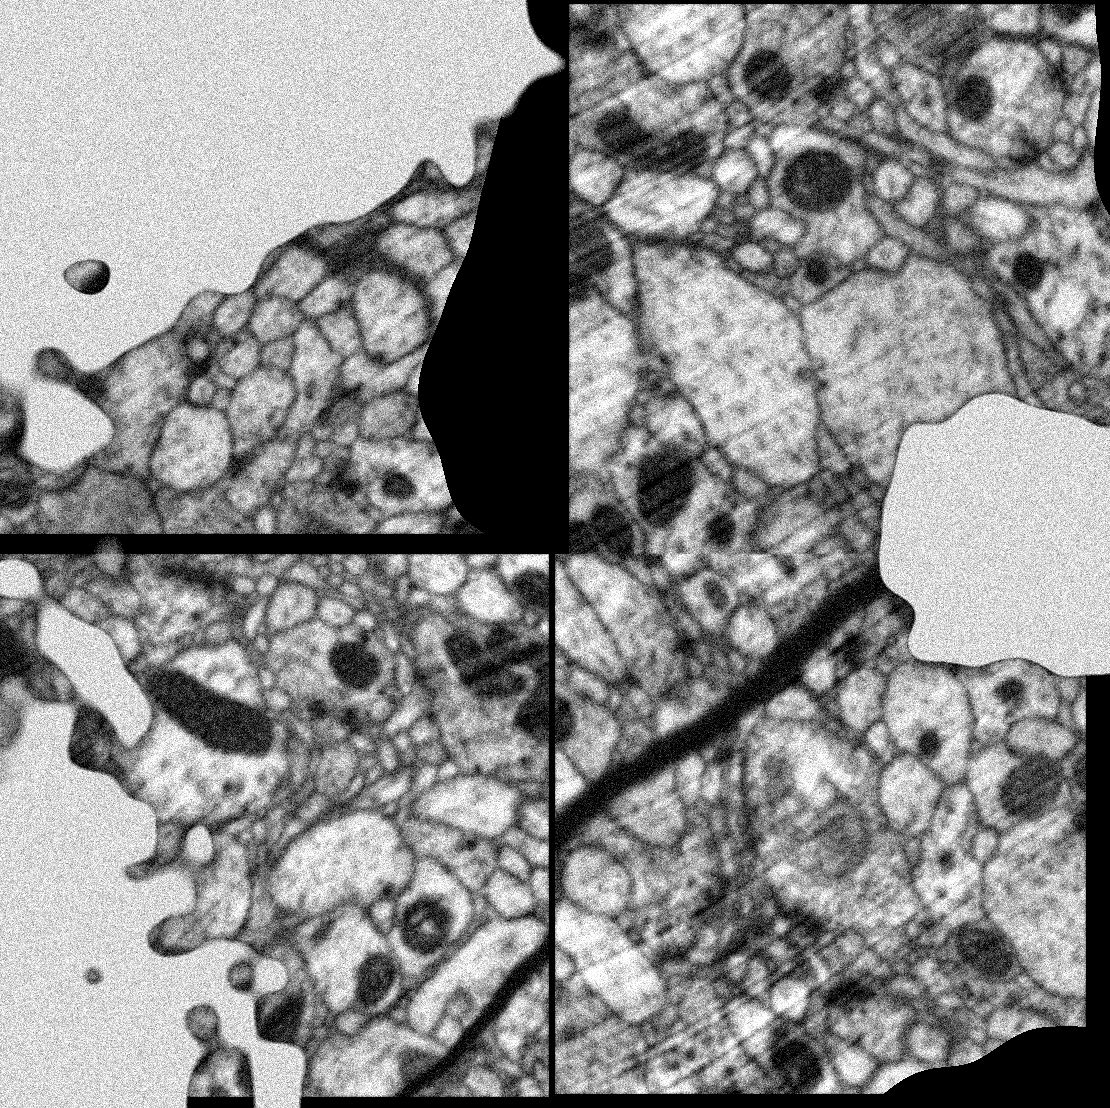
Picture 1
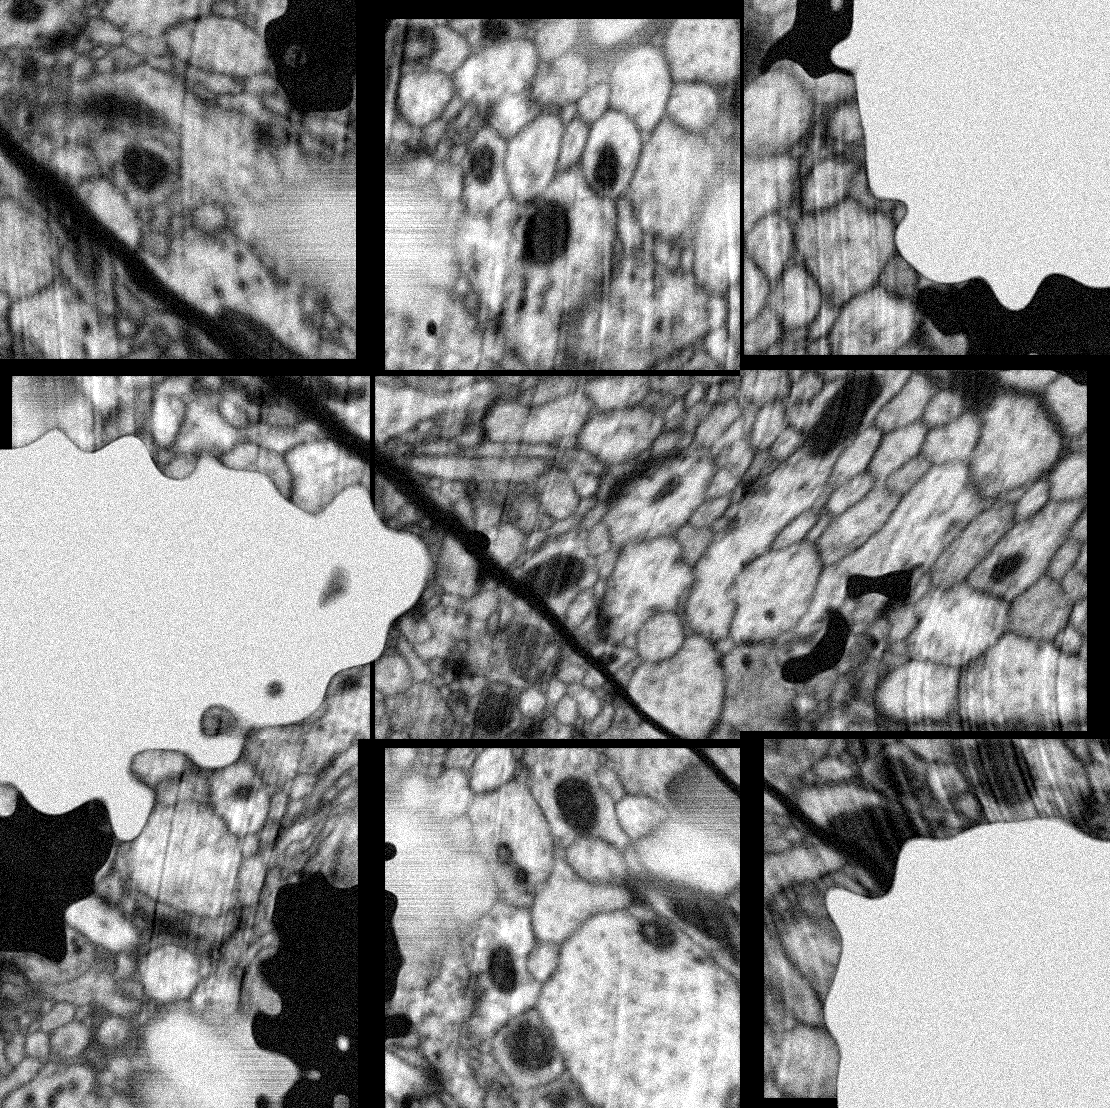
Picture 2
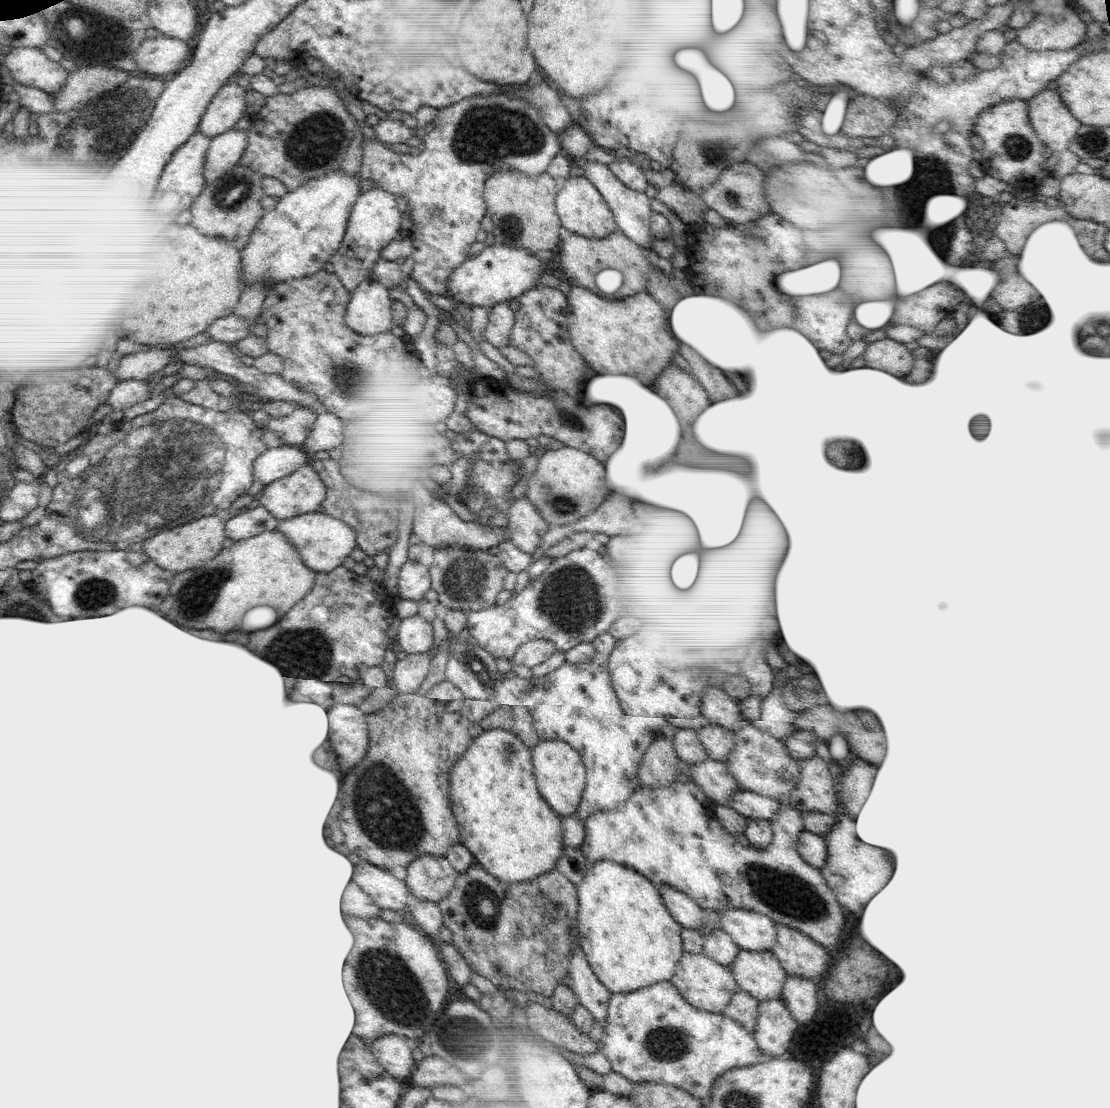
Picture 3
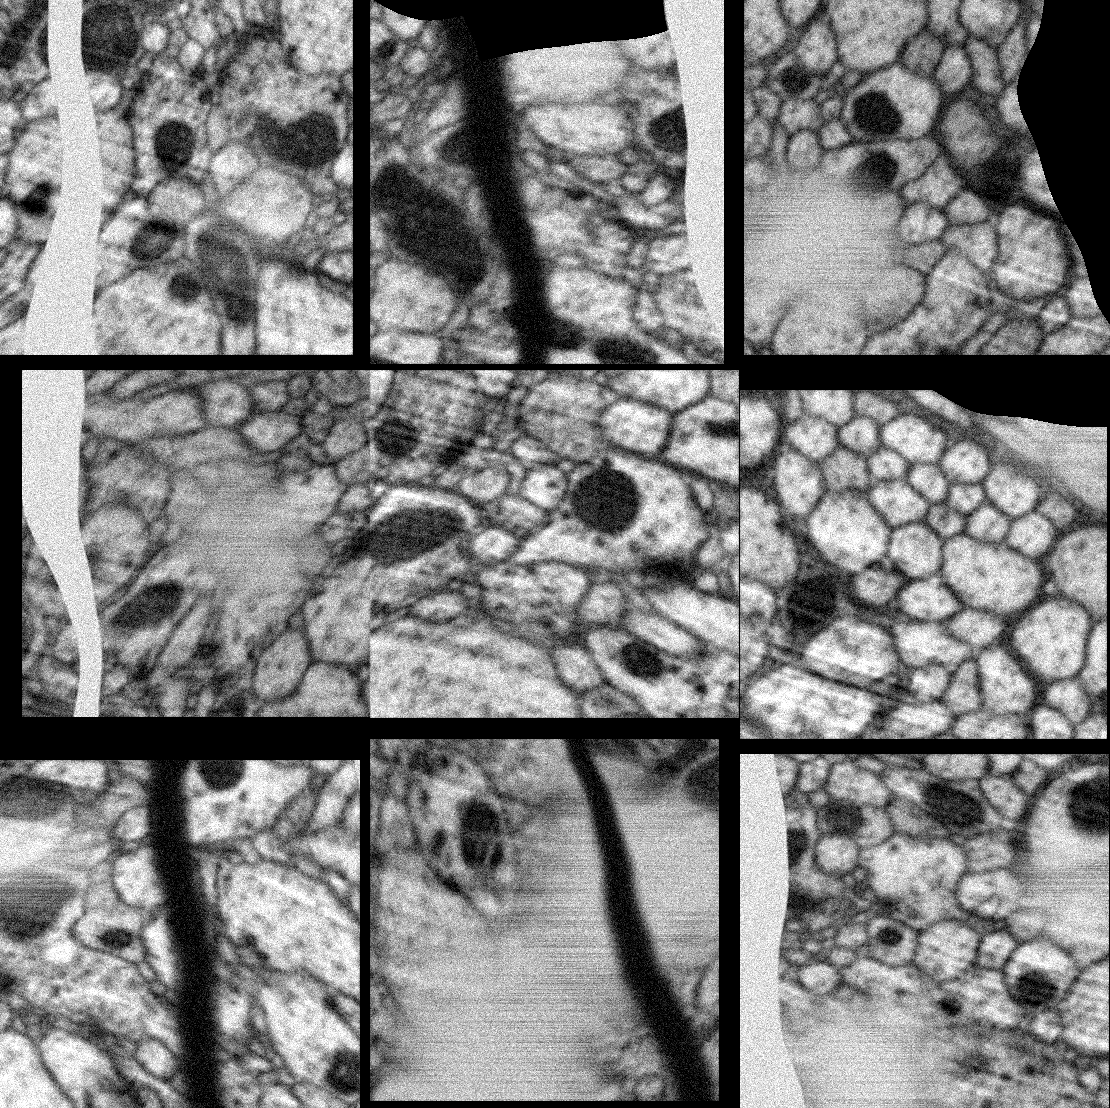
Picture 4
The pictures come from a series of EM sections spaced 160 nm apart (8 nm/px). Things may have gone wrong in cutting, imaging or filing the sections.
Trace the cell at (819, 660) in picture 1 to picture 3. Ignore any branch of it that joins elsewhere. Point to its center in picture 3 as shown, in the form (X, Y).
(278, 462)

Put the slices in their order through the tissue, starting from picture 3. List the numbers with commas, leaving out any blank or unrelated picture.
3, 2, 4, 1

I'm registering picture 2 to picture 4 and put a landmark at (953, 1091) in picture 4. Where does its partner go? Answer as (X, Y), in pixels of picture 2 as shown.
(564, 334)

